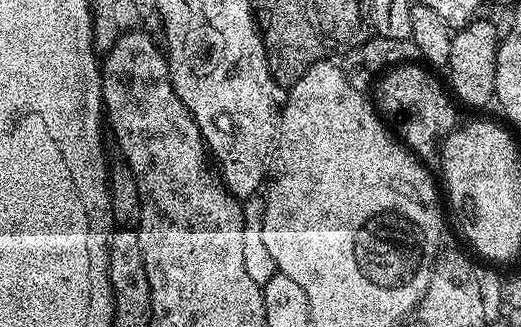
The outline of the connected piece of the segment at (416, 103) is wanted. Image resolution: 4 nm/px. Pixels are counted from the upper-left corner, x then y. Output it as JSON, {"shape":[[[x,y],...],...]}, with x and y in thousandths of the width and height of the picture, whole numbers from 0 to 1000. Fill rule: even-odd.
{"shape":[[[781,190],[749,205],[724,235],[714,269],[716,315],[756,364],[766,404],[762,413],[779,416],[777,450],[802,471],[821,462],[831,440],[835,450],[881,376],[866,284],[852,266],[850,248],[846,257],[829,223],[816,220],[808,202],[802,190]]]}

